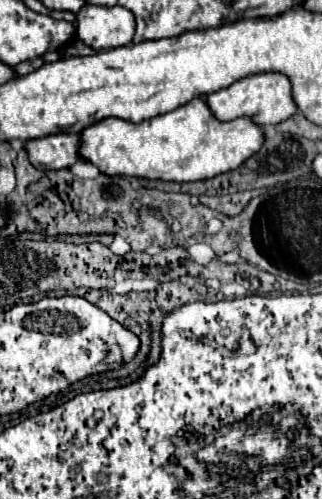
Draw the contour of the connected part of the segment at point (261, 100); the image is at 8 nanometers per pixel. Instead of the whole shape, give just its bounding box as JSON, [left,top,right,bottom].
[206,73,296,125]

